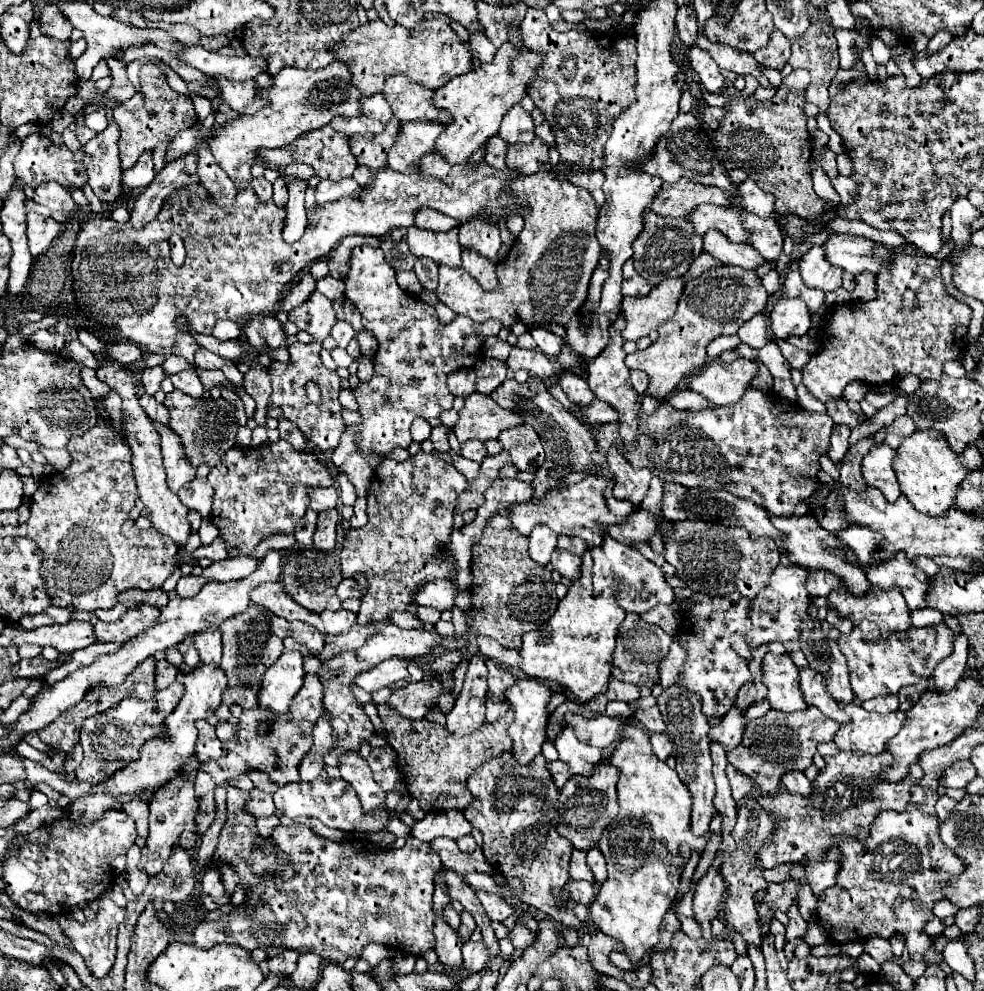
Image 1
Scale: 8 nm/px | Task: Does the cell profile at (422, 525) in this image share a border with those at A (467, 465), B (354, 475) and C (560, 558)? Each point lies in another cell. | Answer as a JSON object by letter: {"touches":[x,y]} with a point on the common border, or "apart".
{"A":{"touches":[461,473]},"B":{"touches":[370,482]},"C":"apart"}

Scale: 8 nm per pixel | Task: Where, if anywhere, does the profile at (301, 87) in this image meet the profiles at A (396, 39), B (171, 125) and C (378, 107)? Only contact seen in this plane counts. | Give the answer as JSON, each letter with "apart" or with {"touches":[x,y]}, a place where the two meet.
{"A":{"touches":[351,74]},"B":"apart","C":{"touches":[360,105]}}

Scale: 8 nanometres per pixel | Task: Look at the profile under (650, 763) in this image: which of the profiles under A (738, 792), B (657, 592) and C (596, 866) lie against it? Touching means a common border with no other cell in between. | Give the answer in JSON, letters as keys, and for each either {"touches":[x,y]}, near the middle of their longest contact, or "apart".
{"A":"apart","B":"apart","C":{"touches":[605,865]}}

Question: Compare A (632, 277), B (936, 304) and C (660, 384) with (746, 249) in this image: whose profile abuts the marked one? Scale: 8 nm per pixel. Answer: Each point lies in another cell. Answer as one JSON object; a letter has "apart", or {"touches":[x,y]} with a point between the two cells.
{"A":"apart","B":"apart","C":{"touches":[737,265]}}

